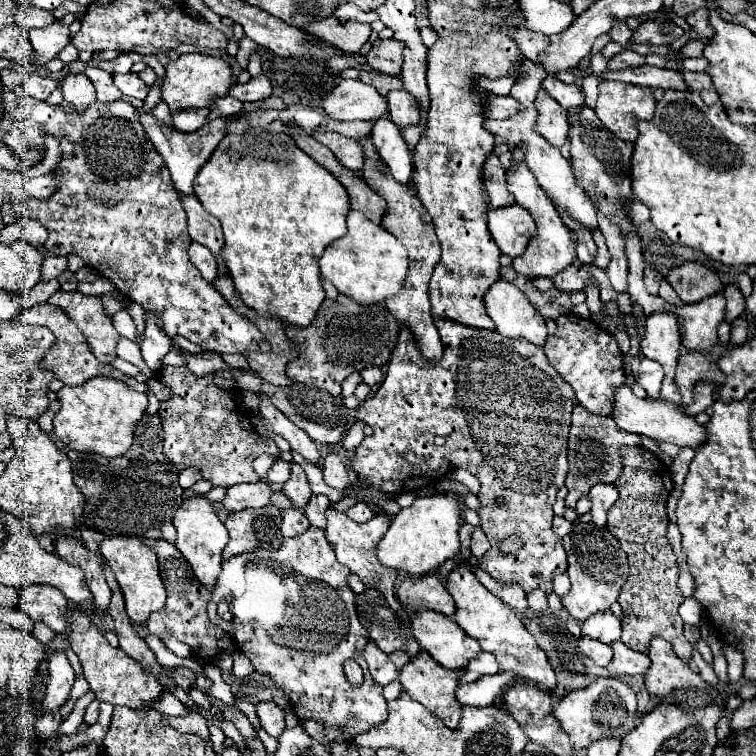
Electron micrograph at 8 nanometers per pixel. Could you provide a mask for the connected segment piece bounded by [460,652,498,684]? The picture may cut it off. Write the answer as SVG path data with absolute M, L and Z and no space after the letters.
M480 652L480 654L466 666L466 674L460 678L460 684L476 682L476 680L482 678L484 674L496 674L496 672L498 672L496 658L494 658L490 652Z

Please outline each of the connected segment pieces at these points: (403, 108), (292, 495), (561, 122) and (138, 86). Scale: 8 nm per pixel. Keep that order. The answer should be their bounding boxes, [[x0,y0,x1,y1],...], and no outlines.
[[388,90,420,128],[282,462,312,512],[534,88,568,146],[114,72,150,100]]

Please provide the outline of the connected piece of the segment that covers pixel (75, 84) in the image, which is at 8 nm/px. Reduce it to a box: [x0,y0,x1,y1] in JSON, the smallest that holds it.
[62,74,96,110]

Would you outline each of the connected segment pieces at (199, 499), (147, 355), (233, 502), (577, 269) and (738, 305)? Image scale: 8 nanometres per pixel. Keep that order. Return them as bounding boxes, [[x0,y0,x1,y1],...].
[[172,494,228,588],[140,314,172,374],[220,480,274,512],[552,262,588,290],[724,286,746,322]]

